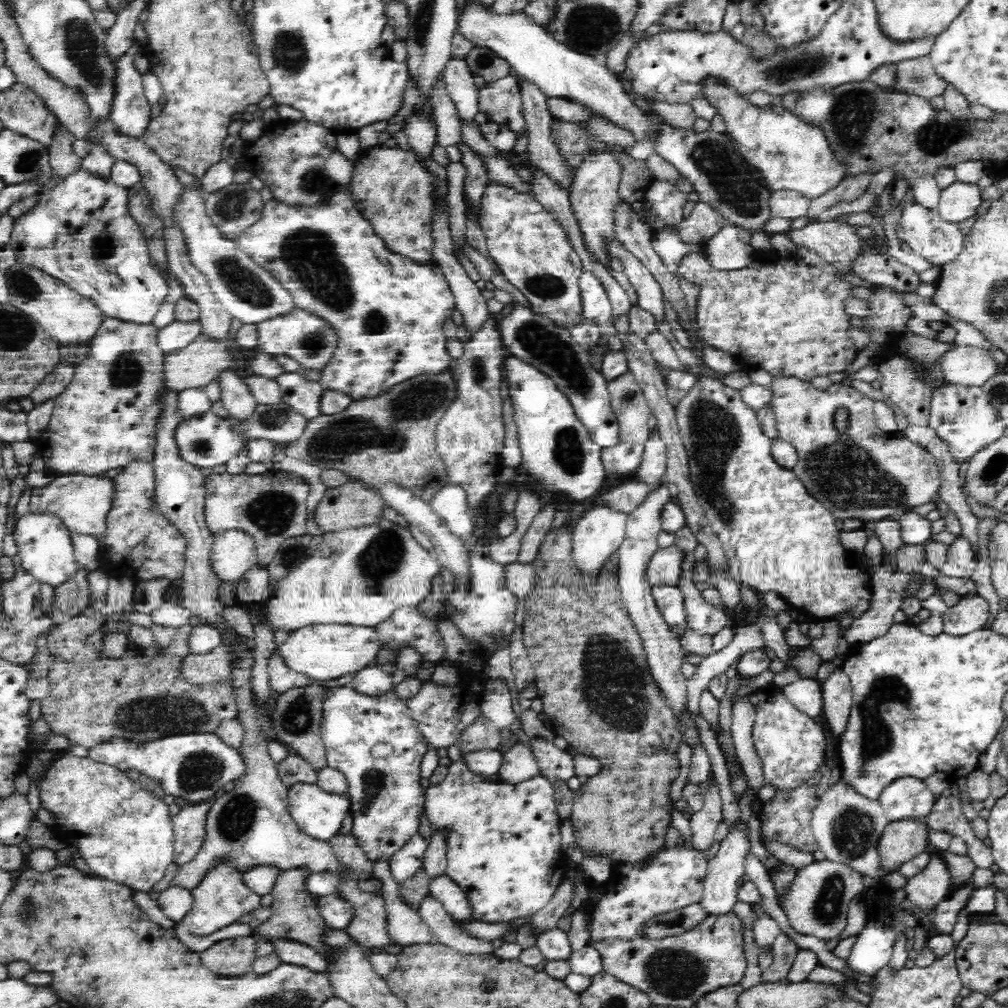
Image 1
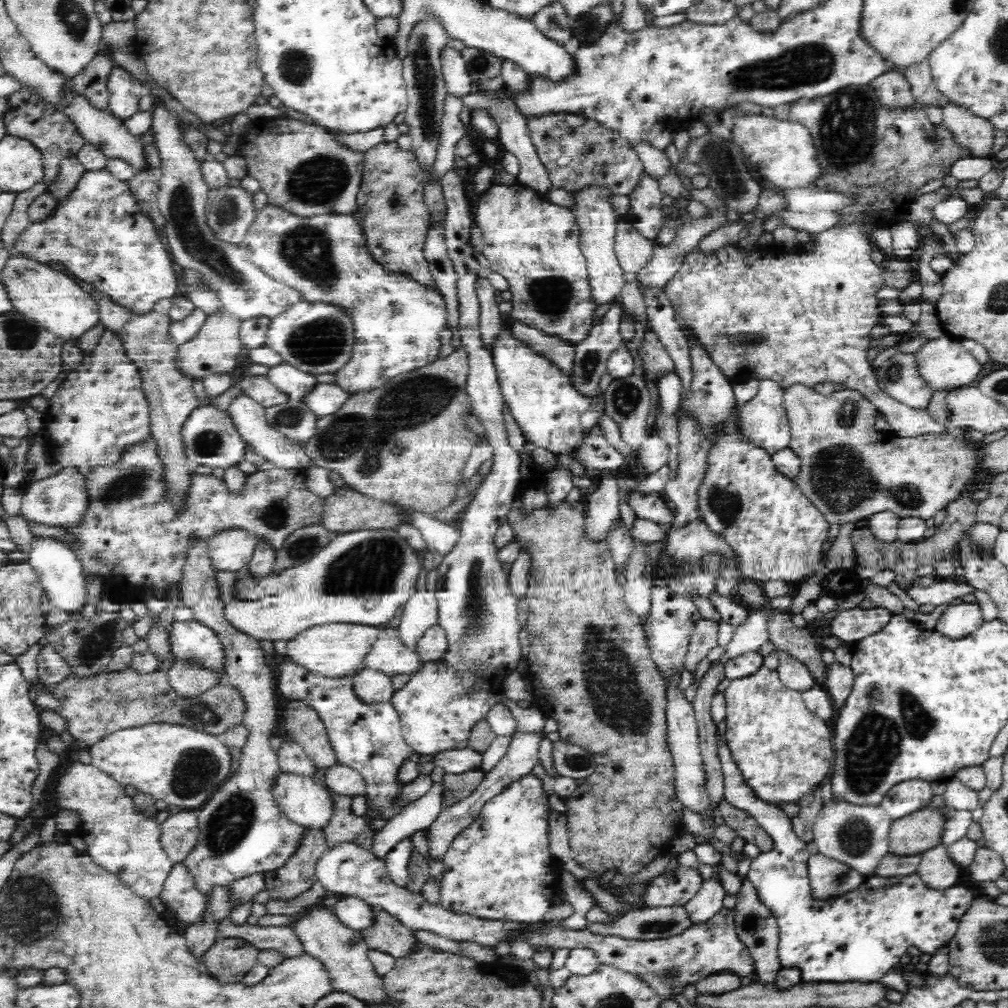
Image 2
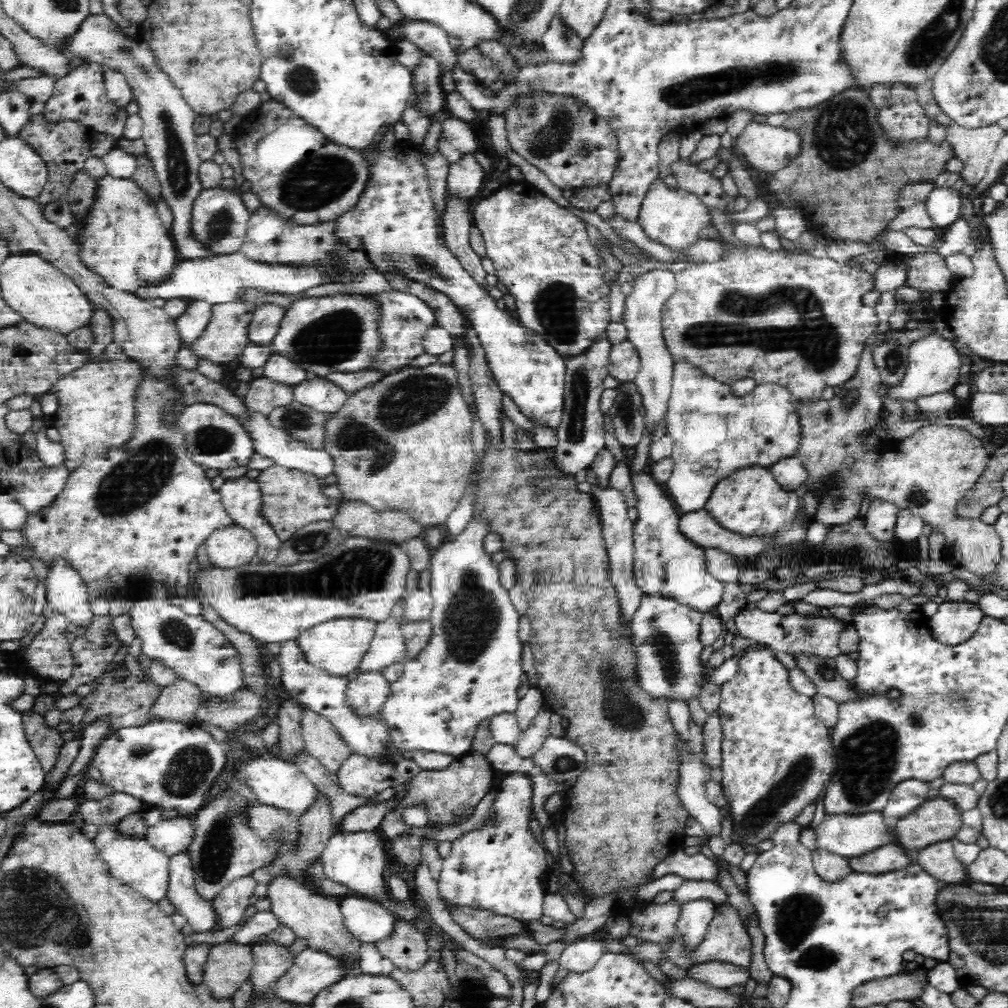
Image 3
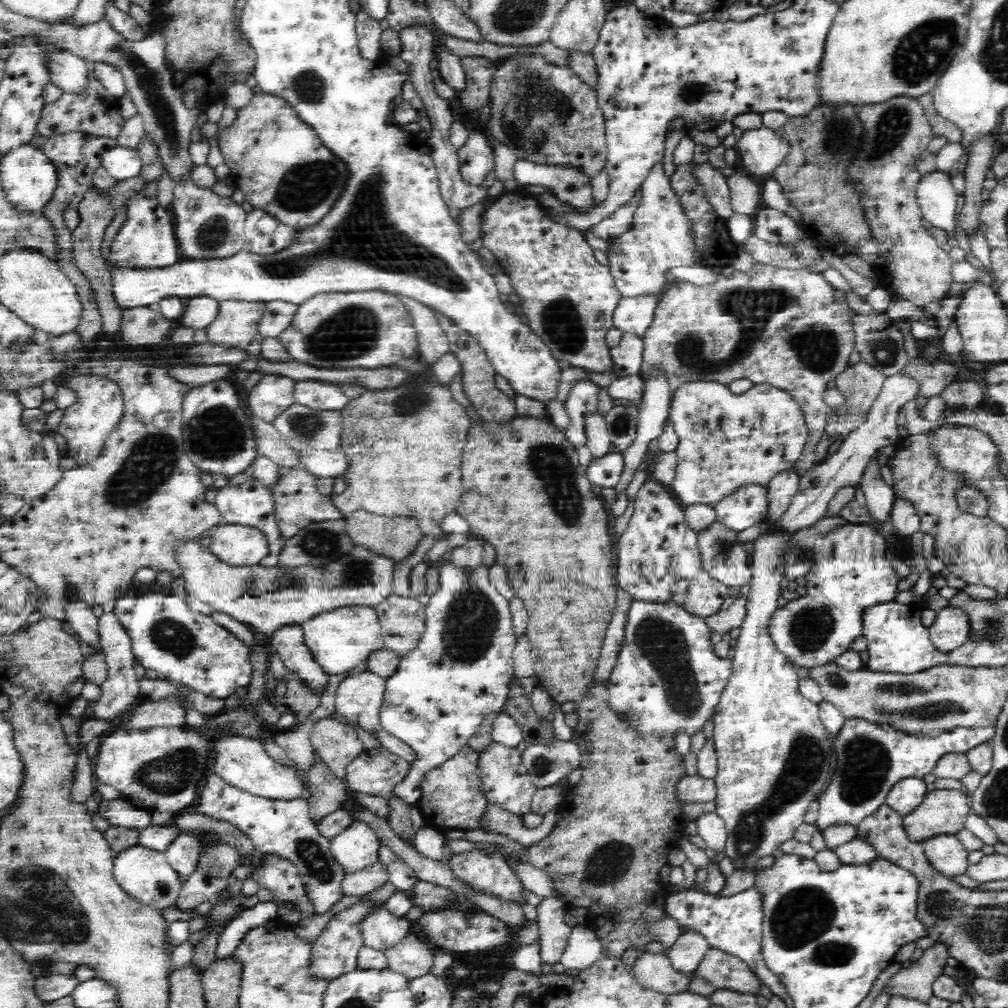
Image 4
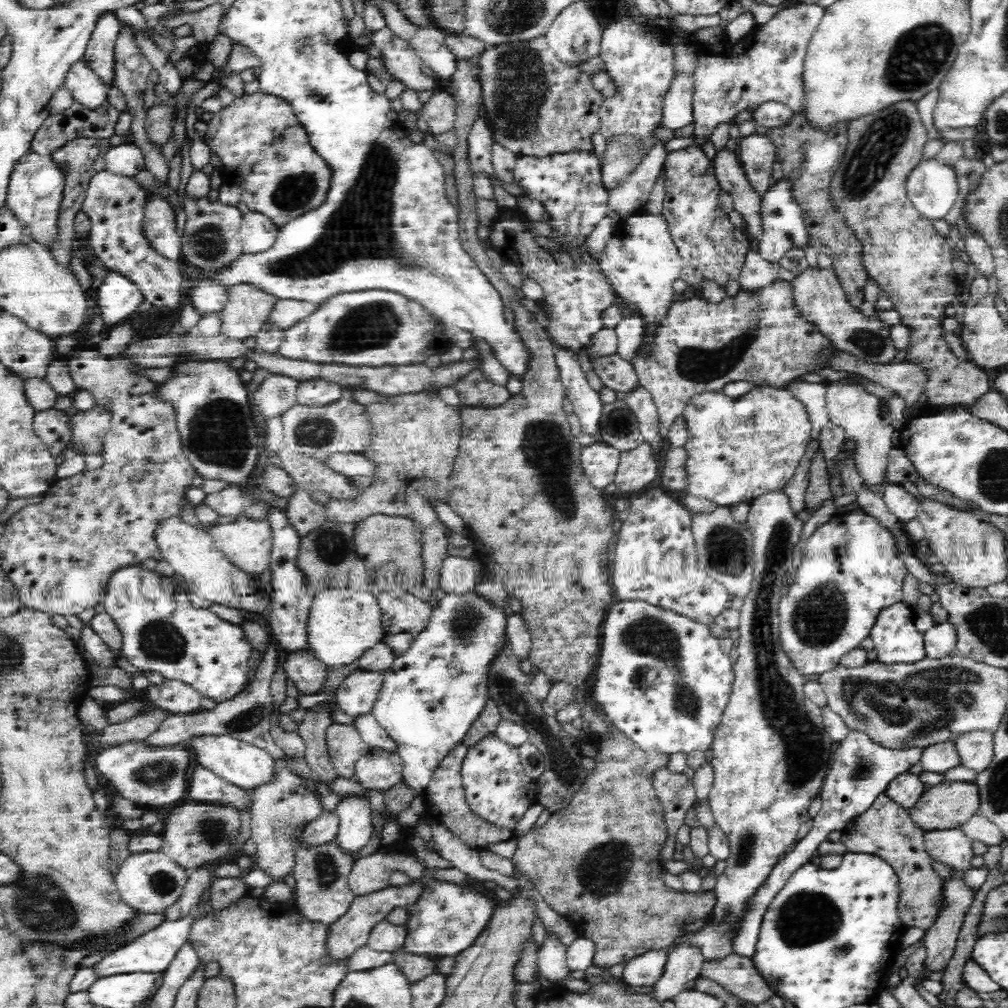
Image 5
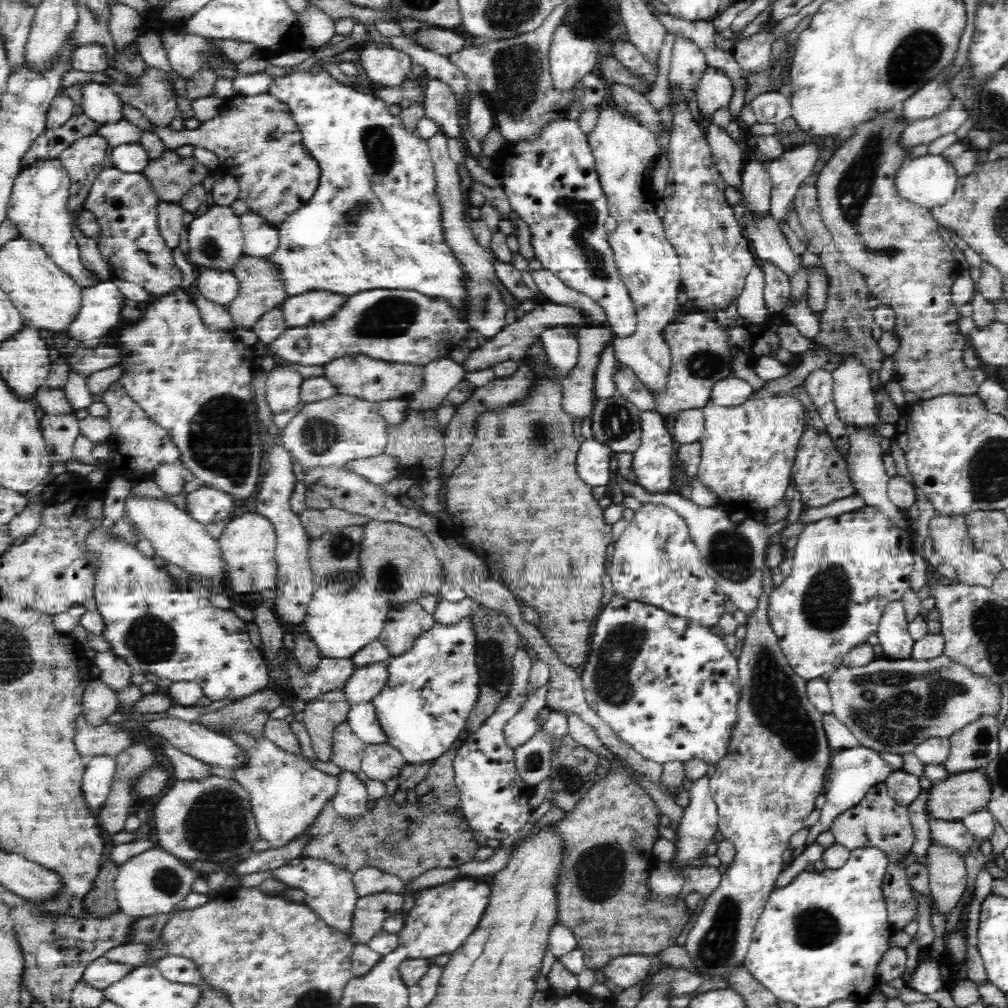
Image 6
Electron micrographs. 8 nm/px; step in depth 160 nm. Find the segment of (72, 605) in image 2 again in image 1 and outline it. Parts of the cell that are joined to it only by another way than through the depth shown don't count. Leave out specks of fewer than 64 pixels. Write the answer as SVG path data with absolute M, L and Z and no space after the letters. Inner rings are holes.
M29 508L15 521L11 535L18 549L17 564L40 583L56 588L75 573L78 562L75 561L72 535L58 515Z

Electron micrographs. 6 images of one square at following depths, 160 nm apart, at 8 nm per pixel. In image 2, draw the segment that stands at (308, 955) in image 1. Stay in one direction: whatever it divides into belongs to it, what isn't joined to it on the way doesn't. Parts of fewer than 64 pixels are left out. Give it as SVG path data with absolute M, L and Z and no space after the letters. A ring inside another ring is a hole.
M228 918L221 923L218 932L219 939L240 938L253 944L260 951L275 950L286 959L304 956L304 945L290 926L250 926L247 923L236 925Z

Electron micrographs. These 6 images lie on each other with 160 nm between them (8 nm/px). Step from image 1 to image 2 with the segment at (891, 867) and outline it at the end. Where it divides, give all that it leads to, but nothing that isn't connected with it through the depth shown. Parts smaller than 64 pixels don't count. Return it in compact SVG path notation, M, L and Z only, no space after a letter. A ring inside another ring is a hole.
M930 806L893 821L889 830L889 853L893 856L920 855L938 846L945 822L940 809Z

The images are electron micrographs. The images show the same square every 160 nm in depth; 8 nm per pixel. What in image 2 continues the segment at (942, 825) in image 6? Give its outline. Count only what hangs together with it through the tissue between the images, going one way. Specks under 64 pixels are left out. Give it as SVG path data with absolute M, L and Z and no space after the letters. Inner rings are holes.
M940 843L920 855L915 874L928 889L942 891L958 885L961 868L950 858L946 845Z

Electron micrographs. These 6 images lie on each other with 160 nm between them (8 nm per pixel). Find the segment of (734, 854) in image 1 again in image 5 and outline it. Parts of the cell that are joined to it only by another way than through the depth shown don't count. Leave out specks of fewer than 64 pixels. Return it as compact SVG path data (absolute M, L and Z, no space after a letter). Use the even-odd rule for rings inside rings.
M688 943L679 944L674 950L670 948L668 951L663 974L651 985L650 993L656 997L660 1006L686 991L686 984L701 976L705 962L701 950Z

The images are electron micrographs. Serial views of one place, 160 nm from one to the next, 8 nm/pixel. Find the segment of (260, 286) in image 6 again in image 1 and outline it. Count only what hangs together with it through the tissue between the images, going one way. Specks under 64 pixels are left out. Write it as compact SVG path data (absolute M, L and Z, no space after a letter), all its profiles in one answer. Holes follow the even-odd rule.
M200 334L192 344L165 355L163 379L167 390L179 393L190 387L200 389L210 384L220 371L230 370L234 366L234 360L229 352L225 344L216 344L208 340L204 334Z

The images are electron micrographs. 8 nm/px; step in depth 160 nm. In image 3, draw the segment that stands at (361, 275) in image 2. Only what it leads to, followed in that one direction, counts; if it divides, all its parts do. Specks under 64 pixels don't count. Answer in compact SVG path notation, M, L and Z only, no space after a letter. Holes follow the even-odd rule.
M259 207L248 220L247 233L241 248L242 254L252 262L261 262L262 264L281 264L282 266L295 266L300 268L313 268L315 272L319 272L323 284L346 284L346 288L350 289L352 282L360 282L356 280L354 271L350 271L348 265L344 265L344 248L346 243L342 241L342 237L338 237L338 223L334 221L326 221L309 225L298 225L298 223L290 221L290 219L281 218L274 210L266 207ZM392 287L389 288L389 291L380 291L379 293L372 291L362 295L365 295L366 300L375 302L379 312L379 318L375 324L379 343L365 370L383 374L385 377L409 368L410 364L414 364L414 360L425 353L424 338L426 338L426 332L430 328L438 326L438 317L434 313L434 309L428 303L422 301L418 295Z

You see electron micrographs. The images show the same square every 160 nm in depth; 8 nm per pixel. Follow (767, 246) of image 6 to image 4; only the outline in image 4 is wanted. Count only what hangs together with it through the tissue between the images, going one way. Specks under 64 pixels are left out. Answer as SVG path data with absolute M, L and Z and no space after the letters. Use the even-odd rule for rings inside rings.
M739 167L726 176L733 213L746 216L756 215L760 209L760 186Z

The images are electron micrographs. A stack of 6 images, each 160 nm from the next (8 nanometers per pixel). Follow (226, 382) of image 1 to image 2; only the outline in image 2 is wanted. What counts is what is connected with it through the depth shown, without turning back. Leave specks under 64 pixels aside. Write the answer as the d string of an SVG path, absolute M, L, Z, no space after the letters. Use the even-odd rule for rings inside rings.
M240 392L232 402L227 410L228 417L232 420L237 432L241 435L242 441L249 445L260 457L265 461L270 461L277 468L282 469L308 469L310 459L302 453L302 445L282 437L278 430L270 429L266 423L265 409L258 405L250 395Z

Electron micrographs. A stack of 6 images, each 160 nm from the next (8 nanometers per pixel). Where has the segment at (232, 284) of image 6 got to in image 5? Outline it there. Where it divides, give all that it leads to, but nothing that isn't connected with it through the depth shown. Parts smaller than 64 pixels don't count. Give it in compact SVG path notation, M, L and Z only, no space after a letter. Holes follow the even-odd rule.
M213 277L203 278L193 285L191 300L194 308L202 314L208 312L220 312L229 299L228 286L221 284Z

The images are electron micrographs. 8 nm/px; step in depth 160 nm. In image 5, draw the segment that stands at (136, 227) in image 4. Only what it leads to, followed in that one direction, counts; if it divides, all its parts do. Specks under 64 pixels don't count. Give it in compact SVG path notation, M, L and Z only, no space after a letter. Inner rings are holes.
M152 197L146 202L146 216L142 221L143 234L159 256L170 261L181 259L181 236L176 231L176 213L170 202Z

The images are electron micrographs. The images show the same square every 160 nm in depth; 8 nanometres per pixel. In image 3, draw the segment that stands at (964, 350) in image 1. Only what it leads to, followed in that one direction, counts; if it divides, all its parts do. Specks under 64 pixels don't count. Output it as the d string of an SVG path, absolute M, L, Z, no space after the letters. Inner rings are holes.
M939 334L924 336L918 342L912 342L908 347L908 368L904 380L900 386L887 388L886 394L891 400L914 400L922 396L938 394L939 392L951 391L957 385L963 382L962 358L958 348L954 346L953 341L946 339Z

